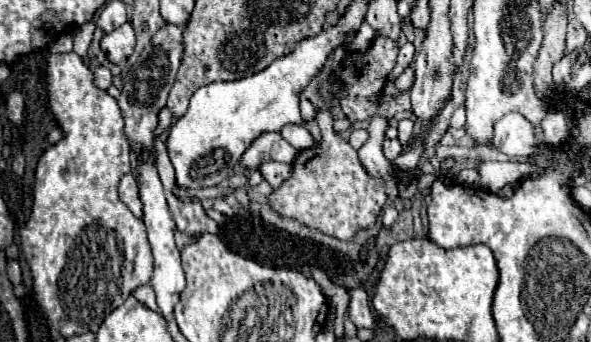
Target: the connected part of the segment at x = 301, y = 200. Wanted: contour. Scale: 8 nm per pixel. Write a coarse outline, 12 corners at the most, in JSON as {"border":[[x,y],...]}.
{"border":[[316,121],[270,207],[348,241],[388,197],[356,149]]}

